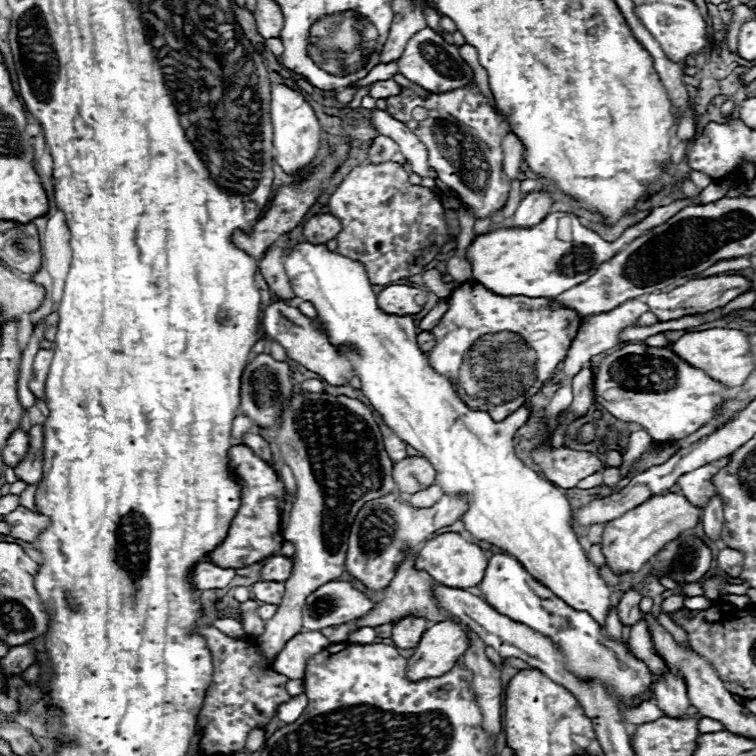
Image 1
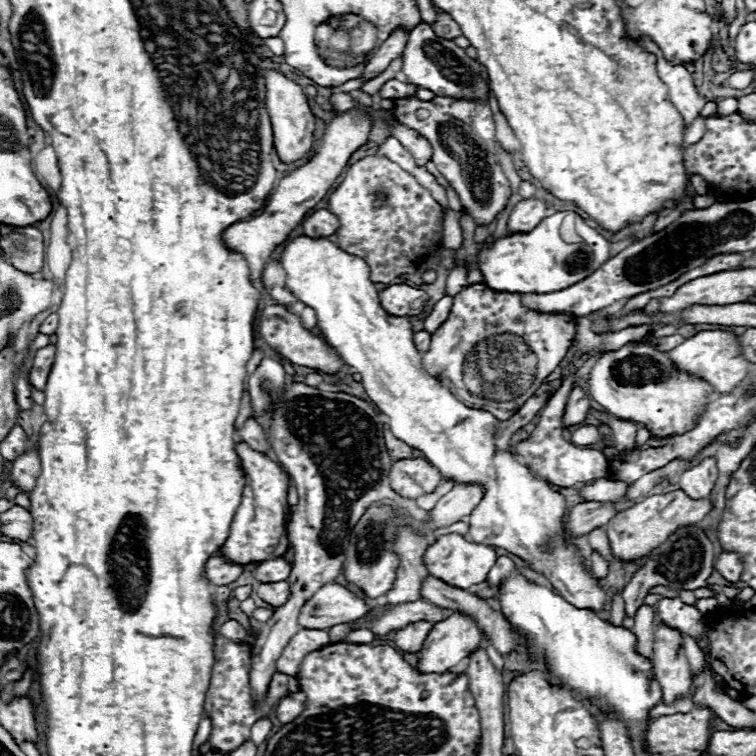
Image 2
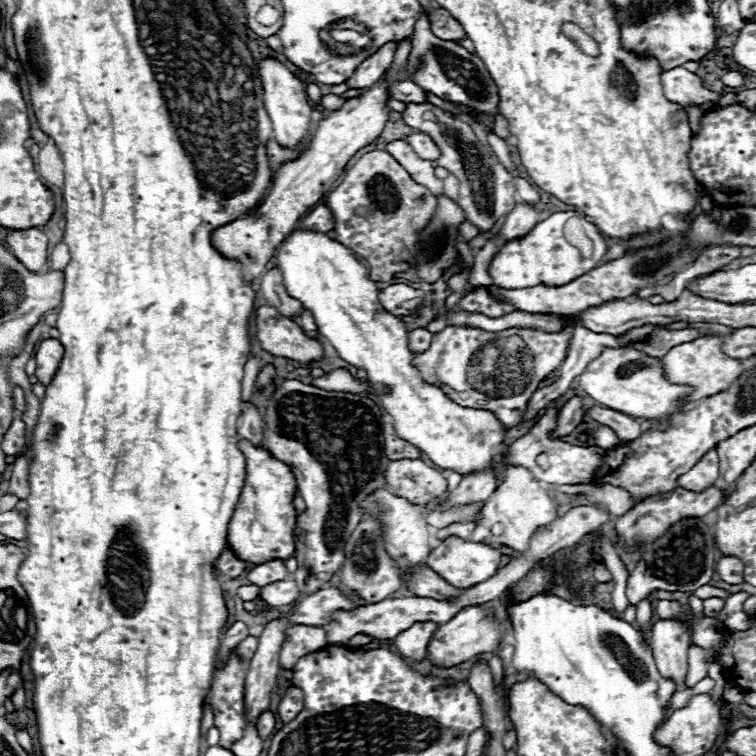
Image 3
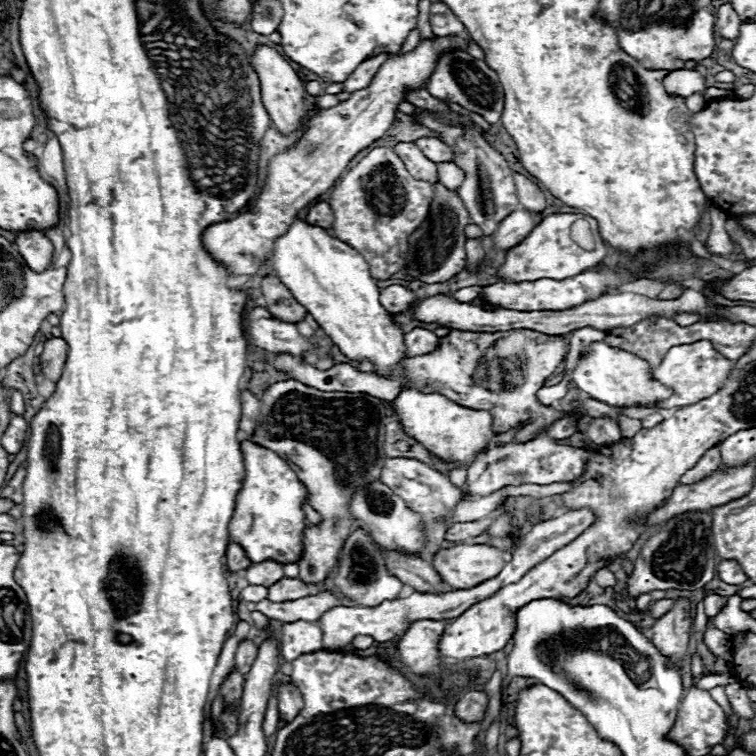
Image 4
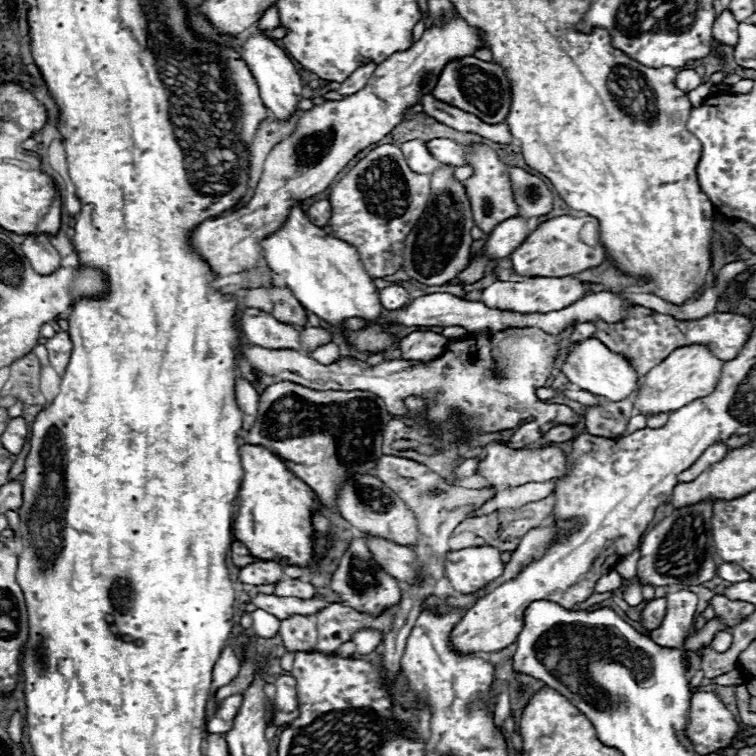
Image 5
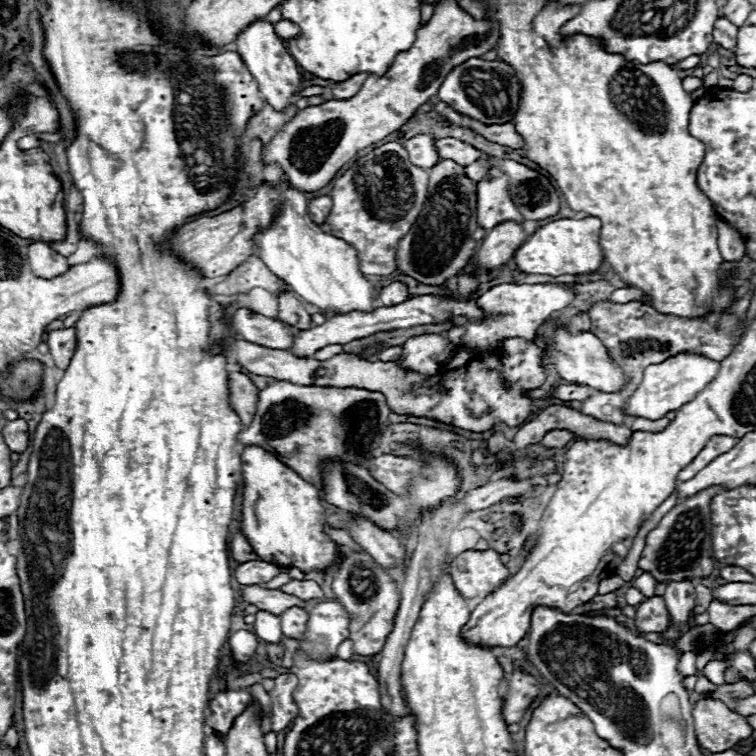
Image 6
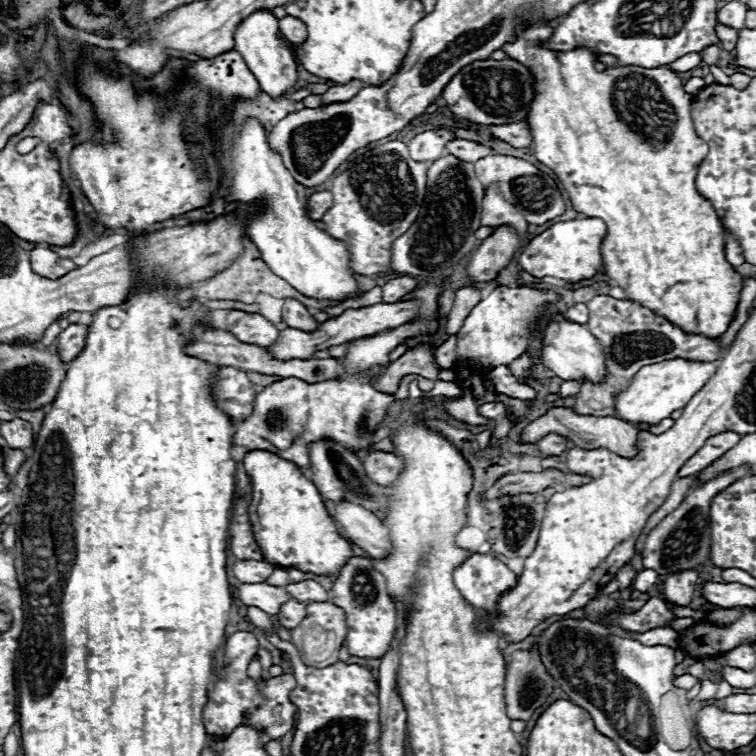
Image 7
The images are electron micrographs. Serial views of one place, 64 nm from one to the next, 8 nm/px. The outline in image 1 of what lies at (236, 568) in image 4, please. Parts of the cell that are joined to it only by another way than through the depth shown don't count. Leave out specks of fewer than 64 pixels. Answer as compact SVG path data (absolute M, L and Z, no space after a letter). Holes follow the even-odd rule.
M198 562L192 568L190 584L196 590L212 590L212 588L226 588L234 578L234 568L218 568L210 562Z

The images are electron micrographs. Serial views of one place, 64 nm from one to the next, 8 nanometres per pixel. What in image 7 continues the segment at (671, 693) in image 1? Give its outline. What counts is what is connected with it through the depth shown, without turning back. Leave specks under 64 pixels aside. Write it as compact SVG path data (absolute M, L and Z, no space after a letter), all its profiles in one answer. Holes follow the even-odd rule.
M688 570L682 574L672 574L664 584L664 598L674 606L690 606L698 586L698 572Z

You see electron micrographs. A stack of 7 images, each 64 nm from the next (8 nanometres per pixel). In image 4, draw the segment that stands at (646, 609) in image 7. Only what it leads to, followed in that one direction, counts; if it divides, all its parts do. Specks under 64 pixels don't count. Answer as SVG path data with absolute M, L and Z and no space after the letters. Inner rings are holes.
M666 598L656 600L656 602L652 602L652 606L650 606L650 616L658 620L658 618L662 618L664 614L668 614L668 612L672 610L672 606L674 606L674 600L666 600Z

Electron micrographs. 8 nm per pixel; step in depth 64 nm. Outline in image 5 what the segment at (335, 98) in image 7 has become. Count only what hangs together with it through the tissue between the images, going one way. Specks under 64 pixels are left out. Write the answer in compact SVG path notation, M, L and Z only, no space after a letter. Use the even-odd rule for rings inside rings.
M370 62L370 64L366 64L366 66L360 66L350 78L346 78L346 82L340 84L340 90L338 90L338 92L340 92L342 96L350 96L350 94L362 90L362 88L368 84L370 76L374 74L376 66L378 66L378 64L374 64L374 62Z

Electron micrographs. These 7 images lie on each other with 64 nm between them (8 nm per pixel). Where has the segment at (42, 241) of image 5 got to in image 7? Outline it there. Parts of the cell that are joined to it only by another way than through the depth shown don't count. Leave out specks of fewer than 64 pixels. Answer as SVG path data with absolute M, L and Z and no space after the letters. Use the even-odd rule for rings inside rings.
M36 246L30 250L30 264L38 276L52 278L52 280L68 274L76 266L70 258L62 258L50 248L42 248L42 246Z

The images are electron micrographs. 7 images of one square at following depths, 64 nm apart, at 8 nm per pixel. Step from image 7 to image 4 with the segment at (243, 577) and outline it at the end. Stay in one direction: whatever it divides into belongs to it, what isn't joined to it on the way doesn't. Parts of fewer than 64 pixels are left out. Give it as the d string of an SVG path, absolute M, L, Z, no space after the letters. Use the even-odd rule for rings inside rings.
M266 560L266 562L258 562L258 564L252 564L250 568L246 568L244 578L248 580L248 584L258 584L258 586L268 588L274 582L284 578L284 570L282 570L280 562Z

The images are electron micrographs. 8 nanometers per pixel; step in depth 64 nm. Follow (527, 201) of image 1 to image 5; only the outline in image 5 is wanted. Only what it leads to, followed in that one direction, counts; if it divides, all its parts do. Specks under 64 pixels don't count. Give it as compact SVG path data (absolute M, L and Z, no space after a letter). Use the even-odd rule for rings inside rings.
M512 216L504 222L500 222L488 236L486 236L486 256L490 260L494 258L506 258L510 256L530 234L528 220L524 216Z

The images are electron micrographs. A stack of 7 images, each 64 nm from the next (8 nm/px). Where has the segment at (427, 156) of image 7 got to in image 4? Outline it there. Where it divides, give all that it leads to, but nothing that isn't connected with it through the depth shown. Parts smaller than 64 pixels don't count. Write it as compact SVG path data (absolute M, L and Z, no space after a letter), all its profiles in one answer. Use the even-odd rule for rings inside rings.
M398 142L394 146L394 152L400 156L400 160L404 162L406 170L418 178L418 180L426 180L428 184L436 184L438 182L438 172L436 172L436 164L430 162L420 150L418 146L414 146L414 142Z

